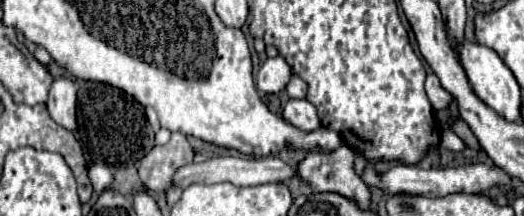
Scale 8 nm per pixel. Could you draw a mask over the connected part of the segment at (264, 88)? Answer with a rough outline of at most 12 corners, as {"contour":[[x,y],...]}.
{"contour":[[283,56],[267,58],[257,88],[277,94],[293,72]]}

